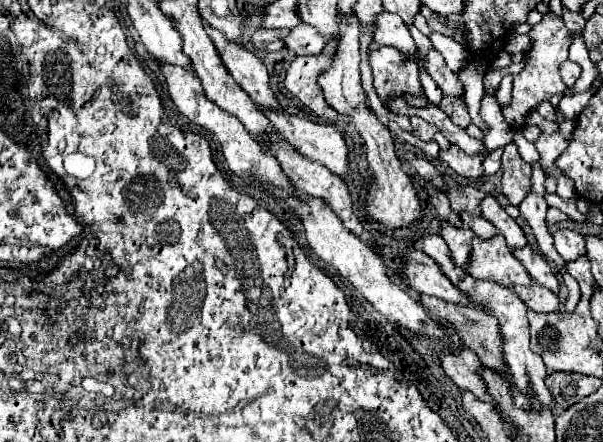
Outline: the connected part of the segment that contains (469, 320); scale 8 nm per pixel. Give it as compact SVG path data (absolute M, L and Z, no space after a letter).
M421 295L421 303L433 315L437 315L443 321L447 321L455 329L455 333L465 341L465 345L477 353L477 357L481 359L483 365L493 367L493 369L503 369L505 367L505 357L503 357L501 337L499 337L499 325L497 325L497 319L495 317L491 317L487 313L481 313L477 309L471 309L471 307L463 307L459 303L441 301L437 297L425 297L425 295Z

